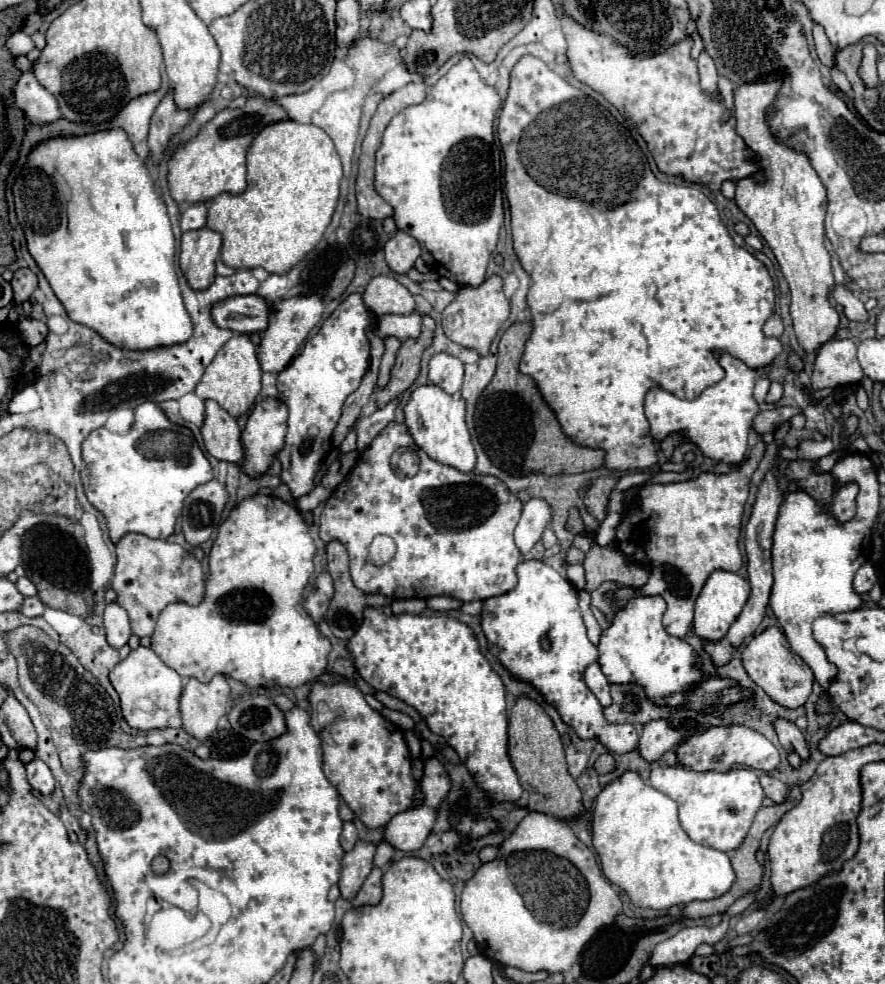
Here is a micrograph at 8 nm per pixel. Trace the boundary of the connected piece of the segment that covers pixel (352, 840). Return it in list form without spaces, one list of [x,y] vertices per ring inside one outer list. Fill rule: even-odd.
[[[345,822],[343,824],[343,834],[341,834],[341,846],[345,852],[349,852],[355,844],[357,844],[359,836],[357,836],[357,828],[353,822]]]

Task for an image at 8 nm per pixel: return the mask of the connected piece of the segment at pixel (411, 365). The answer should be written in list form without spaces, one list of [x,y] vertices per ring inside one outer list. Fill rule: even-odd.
[[[425,316],[423,318],[423,332],[421,332],[421,336],[417,340],[405,340],[401,344],[401,348],[397,352],[397,362],[395,362],[395,366],[391,370],[389,384],[385,388],[379,388],[377,390],[377,398],[375,398],[377,408],[383,408],[393,398],[397,398],[419,376],[421,354],[431,344],[433,330],[435,330],[435,322],[429,316]]]

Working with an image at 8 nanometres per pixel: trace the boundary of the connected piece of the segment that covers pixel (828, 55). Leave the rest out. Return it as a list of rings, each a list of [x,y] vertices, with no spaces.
[[[815,24],[815,28],[813,28],[813,40],[815,40],[815,48],[817,48],[819,60],[821,60],[825,66],[833,68],[833,66],[835,66],[835,52],[837,52],[837,50],[831,46],[831,42],[829,42],[827,36],[825,36],[825,30],[823,30],[819,24]]]

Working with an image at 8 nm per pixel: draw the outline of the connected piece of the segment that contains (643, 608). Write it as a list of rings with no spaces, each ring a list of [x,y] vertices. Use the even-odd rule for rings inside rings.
[[[643,596],[629,600],[629,604],[615,614],[613,624],[603,630],[599,642],[599,664],[609,682],[635,682],[645,688],[647,696],[655,704],[681,706],[687,702],[695,710],[705,710],[713,702],[721,702],[721,706],[731,706],[743,696],[751,696],[749,690],[739,690],[731,680],[709,678],[701,682],[701,674],[695,668],[697,658],[693,654],[693,648],[687,642],[673,638],[665,632],[661,624],[663,612],[665,600],[661,596]],[[691,686],[697,688],[691,690]],[[681,690],[683,696],[671,696]]]

